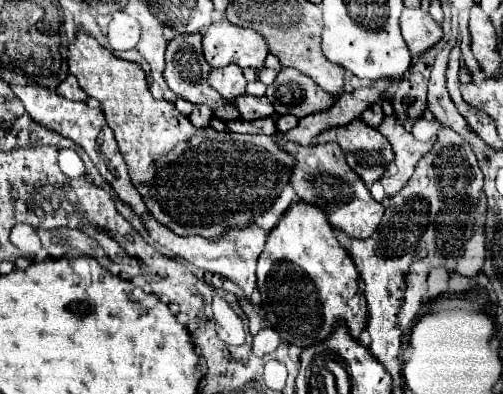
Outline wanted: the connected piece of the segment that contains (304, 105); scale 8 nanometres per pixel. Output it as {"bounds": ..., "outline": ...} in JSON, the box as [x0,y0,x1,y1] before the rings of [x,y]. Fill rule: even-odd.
{"bounds":[265,67,335,119],"outline":[[[281,67],[277,71],[265,95],[273,103],[277,115],[295,115],[297,119],[325,111],[335,101],[335,97],[325,93],[313,79],[291,67]]]}

